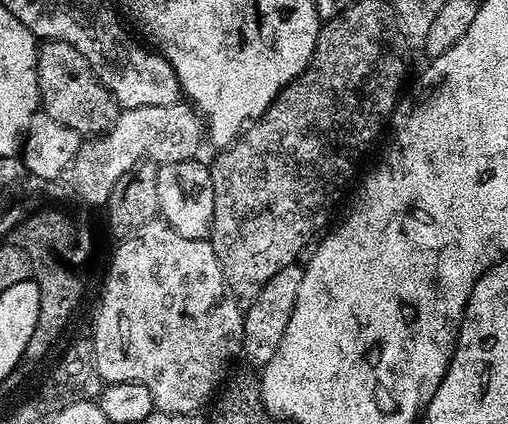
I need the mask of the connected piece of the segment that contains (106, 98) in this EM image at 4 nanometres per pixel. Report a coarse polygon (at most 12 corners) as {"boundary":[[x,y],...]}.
{"boundary":[[71,43],[37,50],[40,108],[100,135],[119,106]]}

